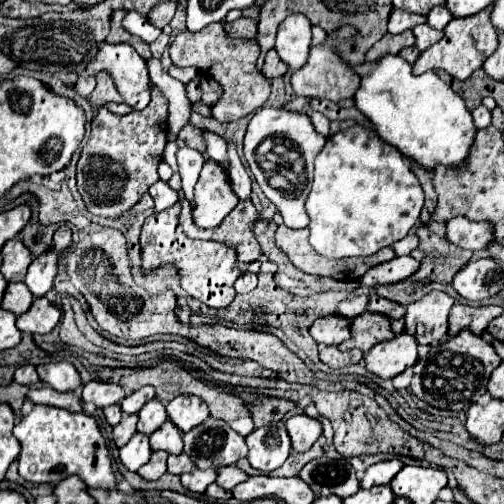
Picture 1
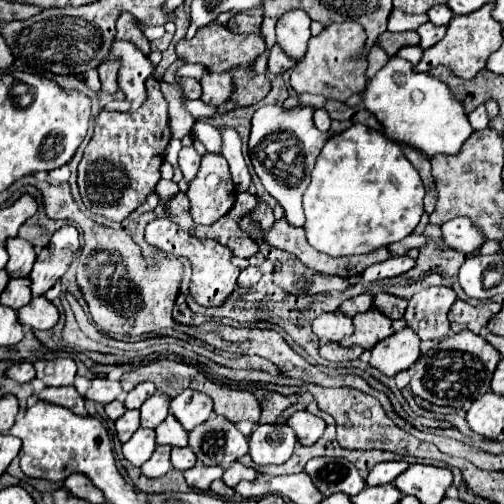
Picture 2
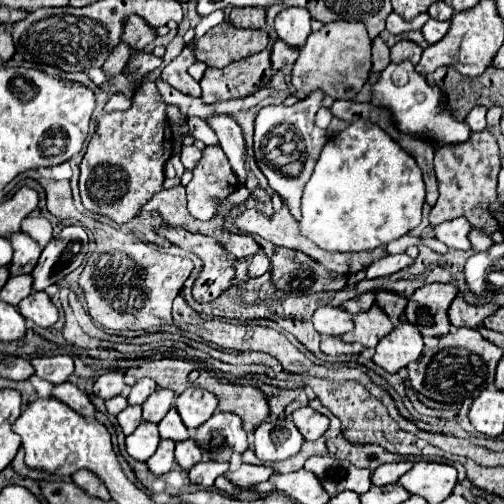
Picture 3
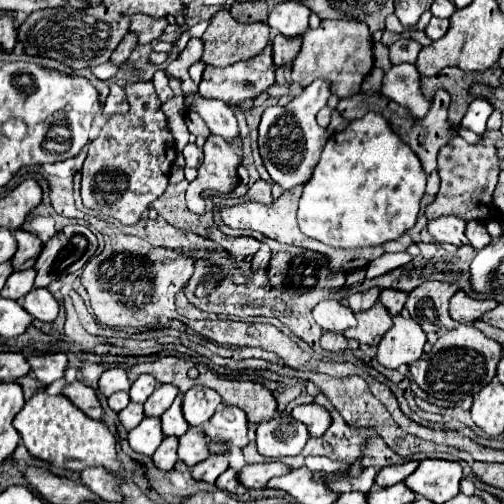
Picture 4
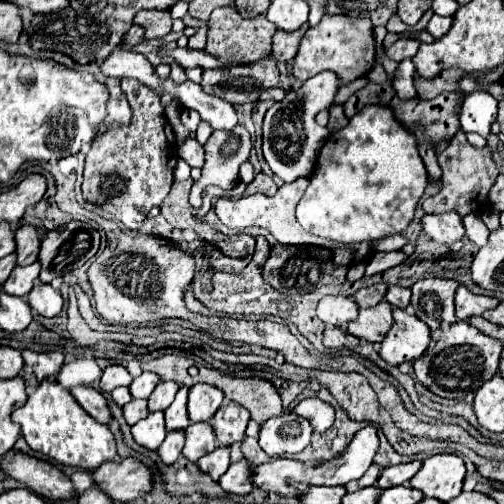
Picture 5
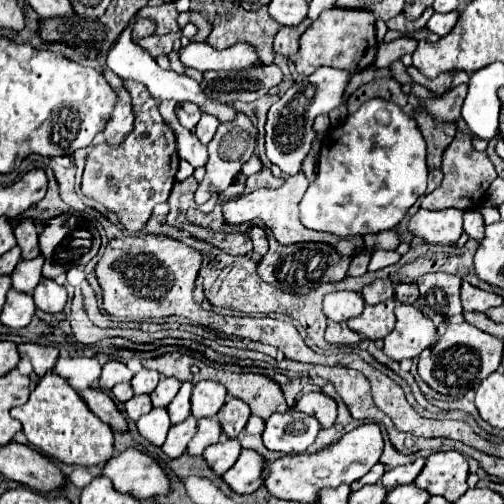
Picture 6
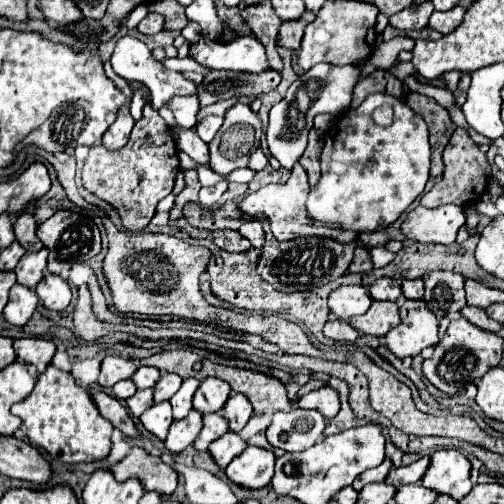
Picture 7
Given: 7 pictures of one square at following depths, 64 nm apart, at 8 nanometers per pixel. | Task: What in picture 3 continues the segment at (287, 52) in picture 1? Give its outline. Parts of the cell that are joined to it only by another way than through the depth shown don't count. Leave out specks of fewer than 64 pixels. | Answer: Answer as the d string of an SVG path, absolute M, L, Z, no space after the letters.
M286 8L276 16L274 28L280 40L292 48L302 48L310 34L310 12L304 8Z

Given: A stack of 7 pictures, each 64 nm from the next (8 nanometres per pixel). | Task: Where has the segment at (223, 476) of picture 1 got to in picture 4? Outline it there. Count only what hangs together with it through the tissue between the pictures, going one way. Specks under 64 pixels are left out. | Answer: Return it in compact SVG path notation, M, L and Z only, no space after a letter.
M278 460L274 462L262 462L262 464L246 464L236 478L240 480L240 484L244 484L246 488L266 488L266 482L274 476L282 476L290 472L290 468L286 468L284 464L280 464Z

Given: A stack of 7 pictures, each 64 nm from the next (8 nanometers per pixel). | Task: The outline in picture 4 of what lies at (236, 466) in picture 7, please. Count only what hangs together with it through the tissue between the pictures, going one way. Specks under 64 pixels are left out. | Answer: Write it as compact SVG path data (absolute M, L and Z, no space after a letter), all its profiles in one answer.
M226 470L224 474L220 474L218 476L218 480L216 480L216 486L220 486L220 490L224 490L224 492L230 492L230 494L244 494L246 492L246 488L236 480L236 474L234 474L234 470Z

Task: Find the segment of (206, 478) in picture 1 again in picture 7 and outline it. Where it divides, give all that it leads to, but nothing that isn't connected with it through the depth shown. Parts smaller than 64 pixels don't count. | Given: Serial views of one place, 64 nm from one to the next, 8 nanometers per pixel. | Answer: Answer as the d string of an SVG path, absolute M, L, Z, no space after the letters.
M226 432L224 436L220 436L220 440L214 440L214 444L208 446L208 452L212 460L224 470L244 448L246 442L236 432Z

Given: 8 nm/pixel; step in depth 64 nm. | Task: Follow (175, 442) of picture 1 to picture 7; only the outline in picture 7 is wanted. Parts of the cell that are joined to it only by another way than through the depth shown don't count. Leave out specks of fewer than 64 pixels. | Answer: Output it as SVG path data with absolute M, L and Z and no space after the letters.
M188 378L182 382L180 390L170 398L170 404L172 404L172 416L174 420L182 420L188 416L188 412L192 410L192 396L198 388L198 380L196 378Z

